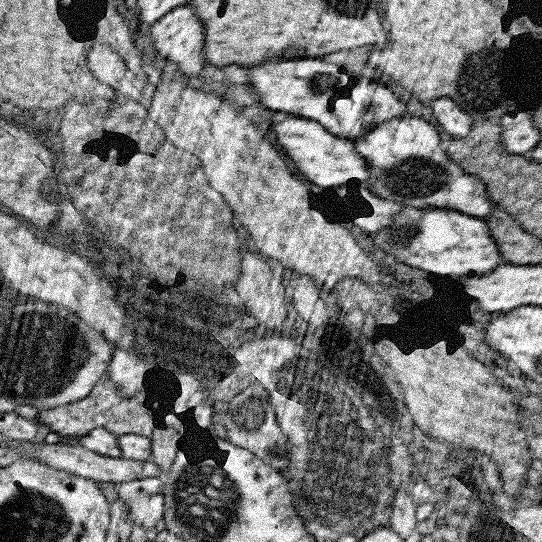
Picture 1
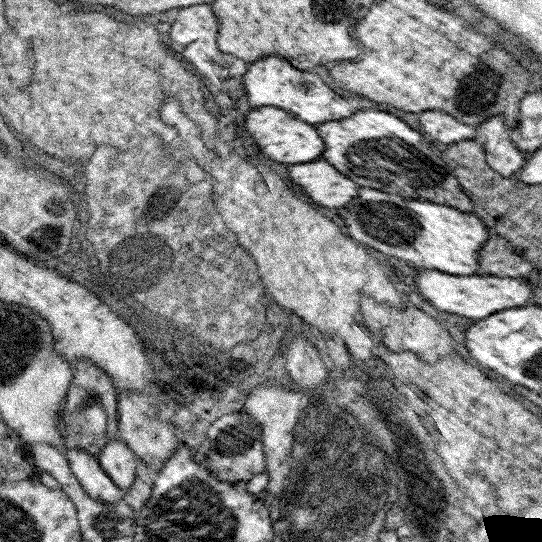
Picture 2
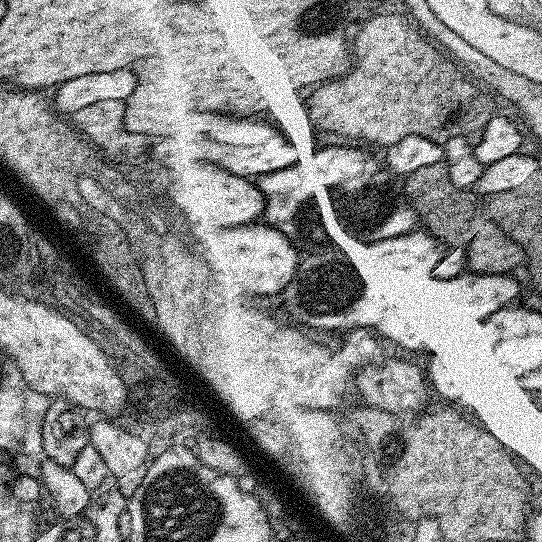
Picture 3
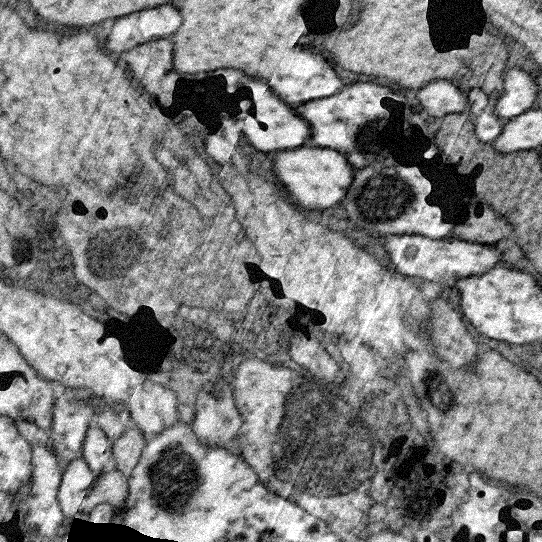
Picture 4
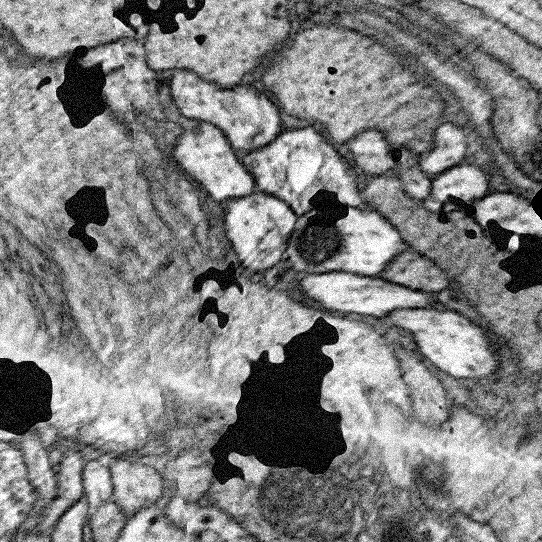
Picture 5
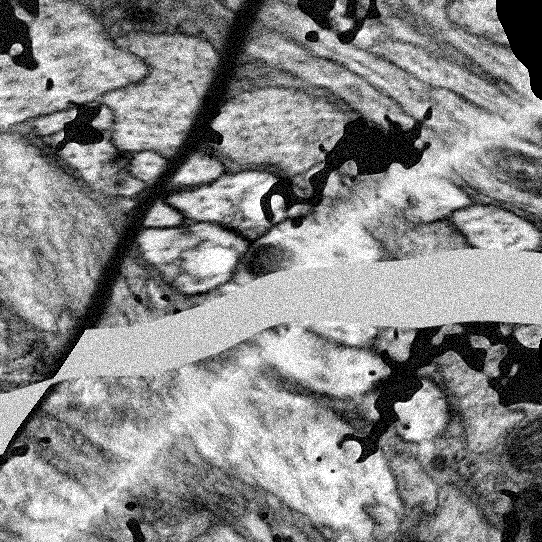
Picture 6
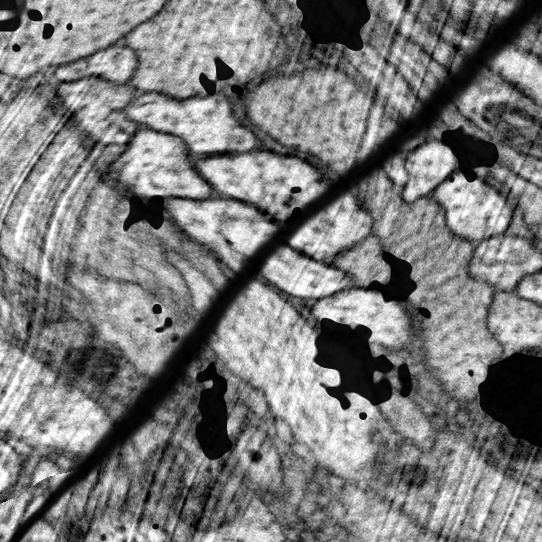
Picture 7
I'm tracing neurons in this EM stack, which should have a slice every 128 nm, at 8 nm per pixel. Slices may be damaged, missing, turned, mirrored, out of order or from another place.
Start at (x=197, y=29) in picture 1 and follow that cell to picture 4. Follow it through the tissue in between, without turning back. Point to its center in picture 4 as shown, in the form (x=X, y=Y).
(x=153, y=66)

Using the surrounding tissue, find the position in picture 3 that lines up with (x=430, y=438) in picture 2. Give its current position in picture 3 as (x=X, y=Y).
(x=382, y=452)

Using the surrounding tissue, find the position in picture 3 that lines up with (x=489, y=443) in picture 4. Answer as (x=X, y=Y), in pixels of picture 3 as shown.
(x=437, y=502)

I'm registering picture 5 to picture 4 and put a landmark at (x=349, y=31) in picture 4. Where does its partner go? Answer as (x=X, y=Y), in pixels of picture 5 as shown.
(x=297, y=68)

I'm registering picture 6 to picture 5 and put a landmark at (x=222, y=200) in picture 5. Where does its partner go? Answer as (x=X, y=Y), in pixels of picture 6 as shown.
(x=154, y=229)

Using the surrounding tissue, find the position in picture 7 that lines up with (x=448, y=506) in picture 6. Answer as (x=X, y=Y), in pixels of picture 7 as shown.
(x=437, y=429)

